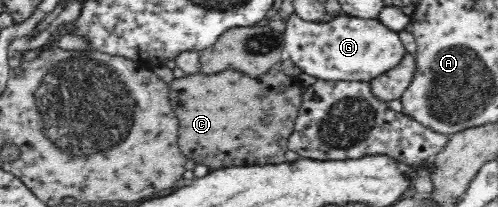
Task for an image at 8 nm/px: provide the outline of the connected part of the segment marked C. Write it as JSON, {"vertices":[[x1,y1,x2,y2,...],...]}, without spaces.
{"vertices":[[276,66,273,69,270,69,268,73,264,73,264,75,256,79,252,79,252,77,234,70,216,73,216,75,202,75,202,73,200,72,198,74,182,77,181,79,174,78,174,80,169,83,169,86,170,101,172,104,172,108,174,108,175,116,179,121,178,145,187,159,192,159,200,165,210,165,210,169,214,170,218,168,232,167,234,165,276,165,284,163,284,161,286,161,288,139,290,137,290,134,294,131,295,118,298,115,298,109,300,109,300,105,302,105,302,95,304,95,304,89,306,88,302,85,302,82,300,82,299,77,290,77,290,75,286,75,286,73,283,73,279,66]]}

